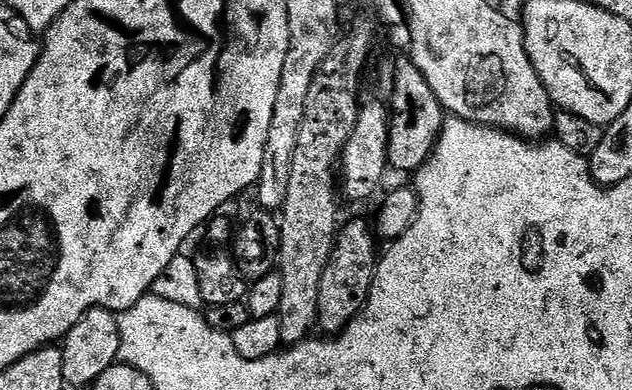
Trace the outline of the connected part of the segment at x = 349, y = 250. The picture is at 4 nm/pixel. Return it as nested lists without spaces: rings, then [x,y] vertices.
[[[349,222],[340,227],[333,244],[331,260],[323,272],[323,280],[319,284],[319,312],[317,326],[325,336],[336,336],[347,328],[349,321],[363,308],[367,296],[371,292],[373,272],[377,268],[379,257],[378,239],[369,222]]]

